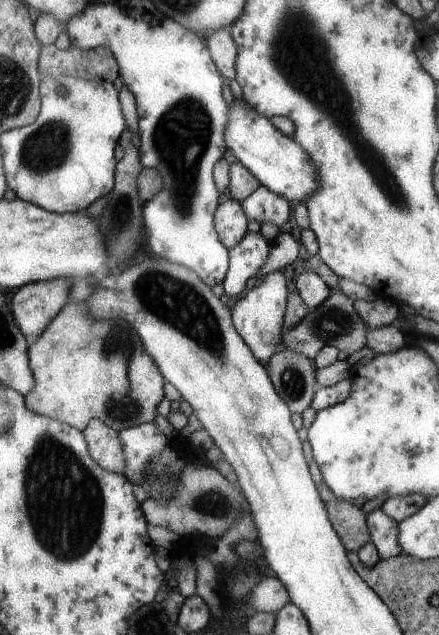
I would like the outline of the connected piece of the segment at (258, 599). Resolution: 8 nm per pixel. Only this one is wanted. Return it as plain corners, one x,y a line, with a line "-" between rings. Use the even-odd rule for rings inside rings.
263,576
247,597
253,609
266,613
276,613
284,604
290,602
288,589
273,576

